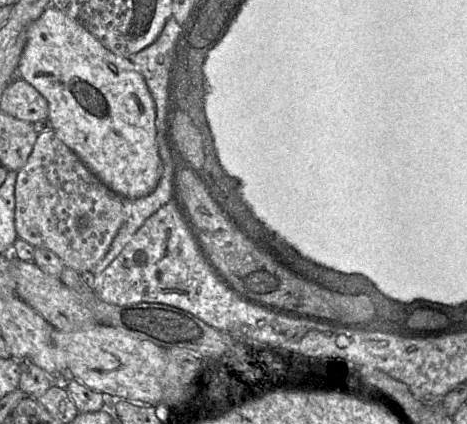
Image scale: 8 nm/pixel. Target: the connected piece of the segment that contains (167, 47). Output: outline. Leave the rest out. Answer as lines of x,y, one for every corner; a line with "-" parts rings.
174,17
166,22
158,38
145,49
128,57
144,77
155,103
156,131
158,135
158,116
164,116
164,137
166,137
166,105
169,68
175,43
181,26

